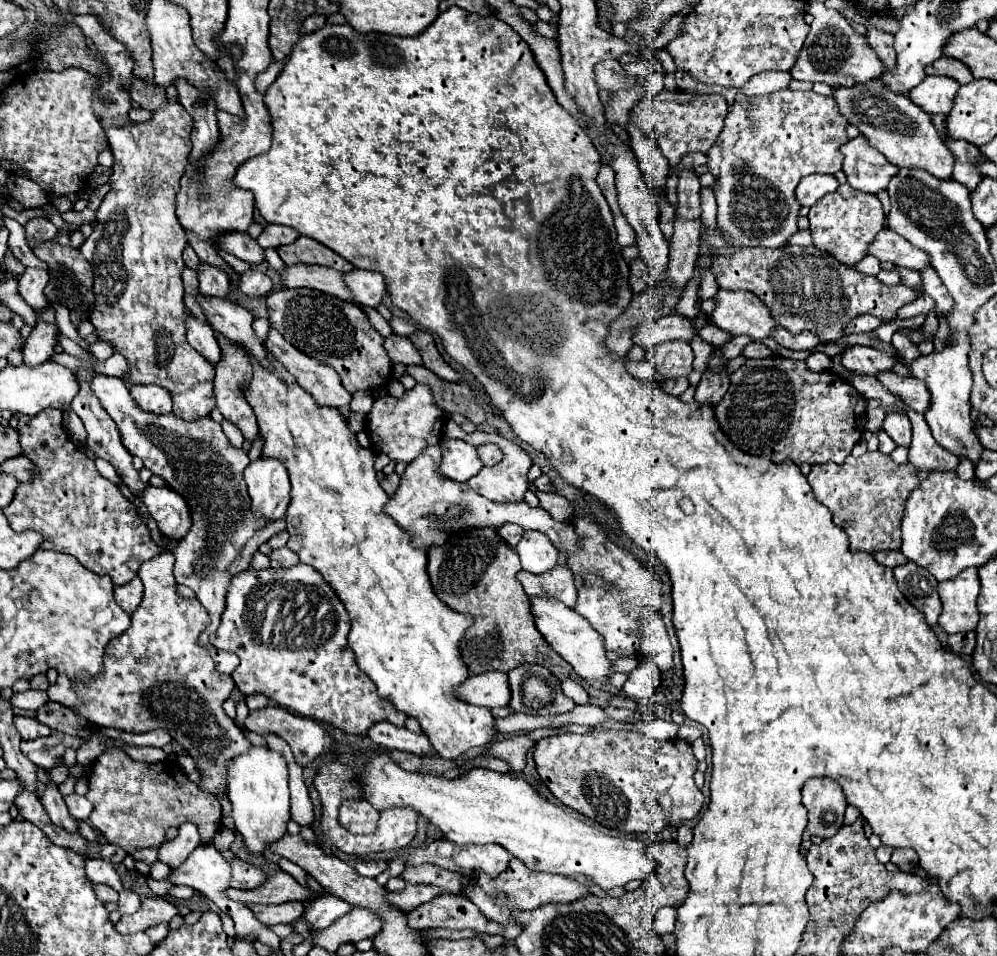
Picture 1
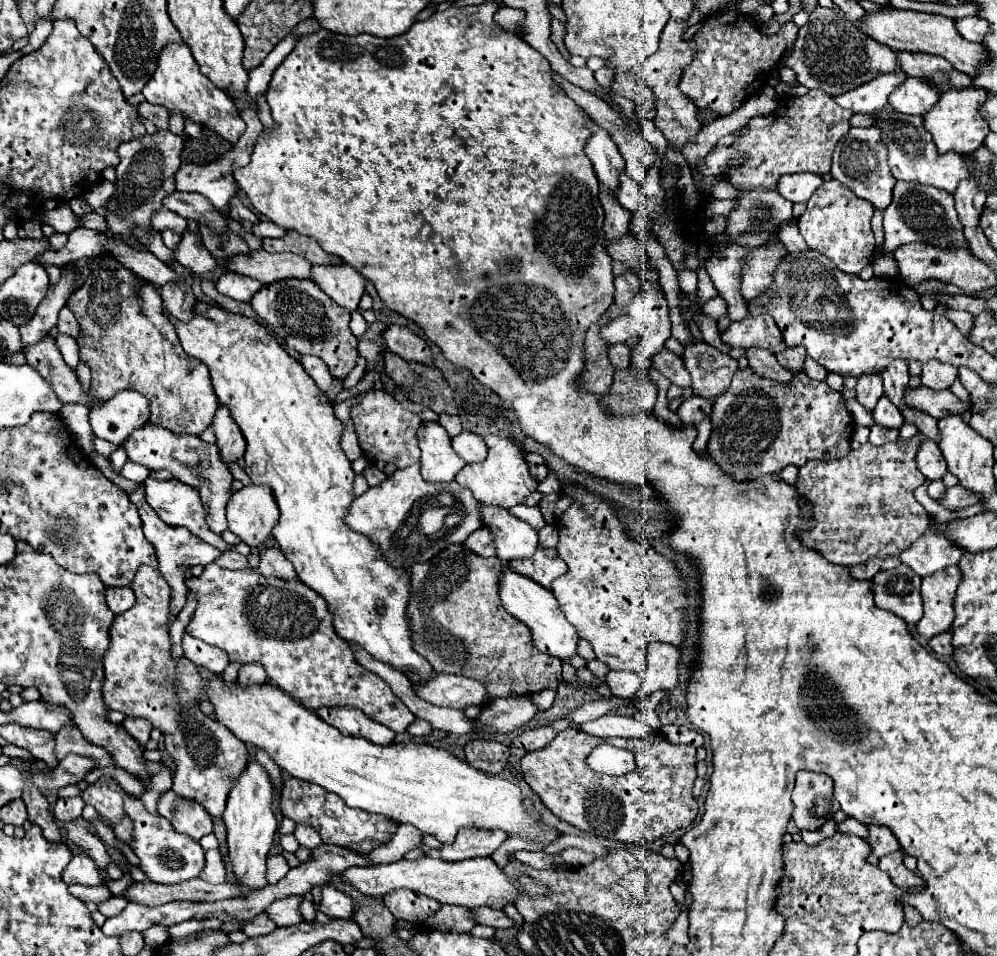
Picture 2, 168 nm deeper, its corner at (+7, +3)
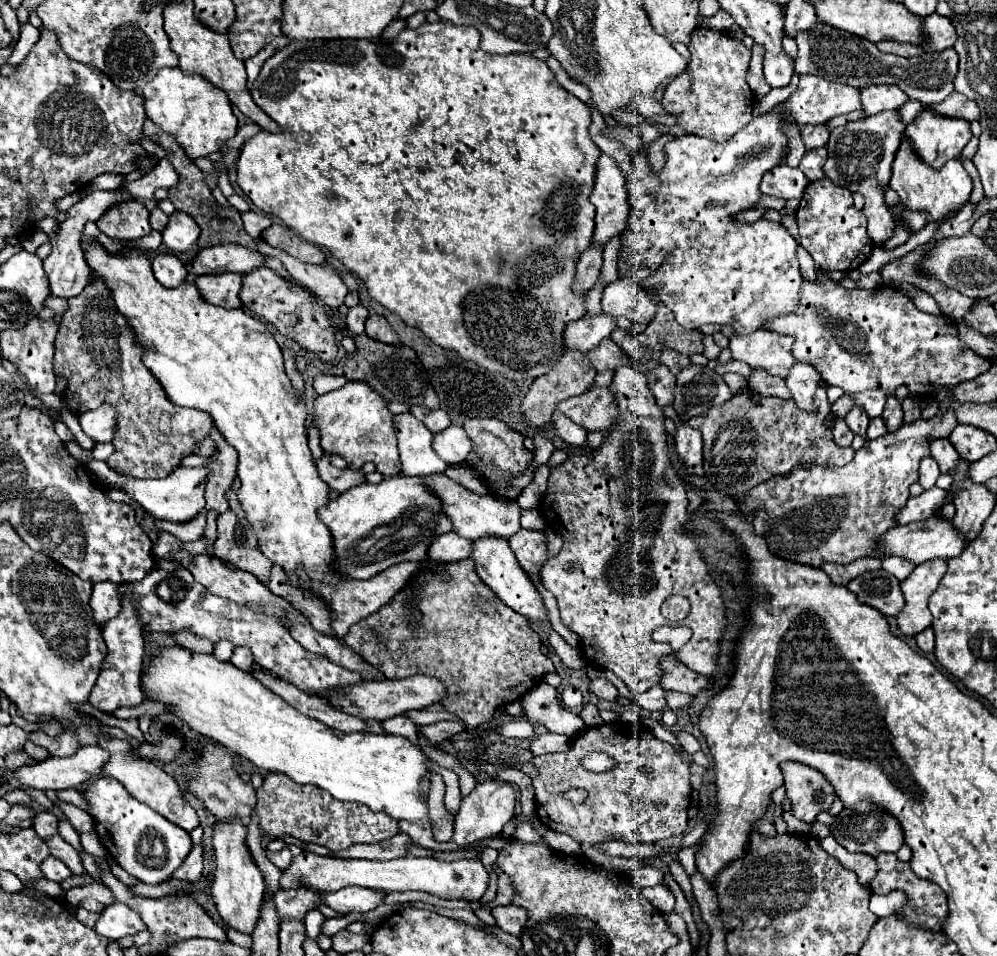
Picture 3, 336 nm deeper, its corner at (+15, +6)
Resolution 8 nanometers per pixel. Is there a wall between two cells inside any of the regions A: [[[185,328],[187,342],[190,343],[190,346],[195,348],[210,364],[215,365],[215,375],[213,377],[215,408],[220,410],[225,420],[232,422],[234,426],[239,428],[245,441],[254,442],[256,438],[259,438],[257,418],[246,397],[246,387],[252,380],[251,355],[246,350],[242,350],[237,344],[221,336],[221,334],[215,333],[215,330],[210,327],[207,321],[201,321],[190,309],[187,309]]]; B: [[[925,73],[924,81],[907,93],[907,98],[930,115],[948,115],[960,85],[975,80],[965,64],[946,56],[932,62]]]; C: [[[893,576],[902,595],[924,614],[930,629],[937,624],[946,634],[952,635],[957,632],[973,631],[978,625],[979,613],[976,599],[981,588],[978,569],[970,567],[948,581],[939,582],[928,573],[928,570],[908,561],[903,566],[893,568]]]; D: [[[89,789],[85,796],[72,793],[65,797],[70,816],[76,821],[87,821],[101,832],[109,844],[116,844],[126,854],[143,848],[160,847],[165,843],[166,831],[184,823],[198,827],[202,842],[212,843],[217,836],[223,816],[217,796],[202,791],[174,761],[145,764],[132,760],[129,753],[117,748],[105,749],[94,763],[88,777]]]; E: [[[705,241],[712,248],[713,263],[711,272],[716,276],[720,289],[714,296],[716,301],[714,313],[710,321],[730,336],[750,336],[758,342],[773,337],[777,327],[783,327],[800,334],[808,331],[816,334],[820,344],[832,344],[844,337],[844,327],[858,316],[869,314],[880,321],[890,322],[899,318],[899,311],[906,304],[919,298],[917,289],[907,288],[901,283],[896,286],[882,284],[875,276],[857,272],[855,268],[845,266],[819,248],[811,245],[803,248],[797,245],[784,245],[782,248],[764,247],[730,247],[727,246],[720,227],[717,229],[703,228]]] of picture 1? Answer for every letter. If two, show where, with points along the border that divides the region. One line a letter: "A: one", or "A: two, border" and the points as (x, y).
A: two, border (215, 333), (215, 339), (220, 348), (220, 359), (215, 365)
B: two, border (927, 75), (947, 75), (953, 77), (960, 84)
C: two, border (939, 582), (937, 584), (937, 593), (941, 610), (937, 617), (937, 623)
D: two, border (86, 795), (85, 797), (92, 805), (88, 816), (89, 819)
E: two, border (720, 289), (750, 291), (768, 308), (780, 326)

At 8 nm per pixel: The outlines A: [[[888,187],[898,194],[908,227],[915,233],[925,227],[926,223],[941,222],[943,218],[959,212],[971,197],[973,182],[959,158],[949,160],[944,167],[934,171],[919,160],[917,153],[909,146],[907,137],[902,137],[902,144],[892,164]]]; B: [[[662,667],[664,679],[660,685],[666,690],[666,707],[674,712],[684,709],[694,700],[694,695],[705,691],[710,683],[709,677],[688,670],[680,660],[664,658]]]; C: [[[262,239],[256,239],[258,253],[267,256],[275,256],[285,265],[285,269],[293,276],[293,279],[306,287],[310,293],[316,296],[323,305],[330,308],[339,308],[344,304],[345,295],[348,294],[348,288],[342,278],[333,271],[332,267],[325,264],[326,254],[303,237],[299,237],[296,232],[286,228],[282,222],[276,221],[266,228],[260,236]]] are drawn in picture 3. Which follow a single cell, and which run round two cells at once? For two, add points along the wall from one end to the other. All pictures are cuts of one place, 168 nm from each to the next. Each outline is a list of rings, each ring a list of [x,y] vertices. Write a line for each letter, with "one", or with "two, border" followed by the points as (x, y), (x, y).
A: two, border (903, 209), (921, 211), (925, 215), (926, 222)
B: two, border (666, 690), (674, 689), (693, 696)
C: two, border (262, 239), (271, 246), (286, 251), (294, 258), (309, 263), (324, 264)

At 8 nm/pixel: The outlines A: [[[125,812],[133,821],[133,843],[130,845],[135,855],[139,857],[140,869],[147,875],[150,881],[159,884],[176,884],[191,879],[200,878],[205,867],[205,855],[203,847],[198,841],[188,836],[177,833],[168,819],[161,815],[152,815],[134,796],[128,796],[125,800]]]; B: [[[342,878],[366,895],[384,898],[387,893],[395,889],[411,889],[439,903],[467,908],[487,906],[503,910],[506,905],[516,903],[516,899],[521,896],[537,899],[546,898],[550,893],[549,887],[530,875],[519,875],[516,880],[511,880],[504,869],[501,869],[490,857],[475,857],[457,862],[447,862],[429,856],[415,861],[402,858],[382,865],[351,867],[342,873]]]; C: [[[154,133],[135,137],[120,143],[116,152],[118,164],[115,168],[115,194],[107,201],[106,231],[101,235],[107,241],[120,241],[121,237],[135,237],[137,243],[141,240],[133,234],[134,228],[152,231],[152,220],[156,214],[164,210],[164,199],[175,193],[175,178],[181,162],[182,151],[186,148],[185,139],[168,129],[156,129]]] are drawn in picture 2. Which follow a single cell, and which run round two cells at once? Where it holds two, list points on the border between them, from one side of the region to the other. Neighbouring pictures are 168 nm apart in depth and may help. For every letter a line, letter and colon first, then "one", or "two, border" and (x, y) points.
A: one
B: one
C: one

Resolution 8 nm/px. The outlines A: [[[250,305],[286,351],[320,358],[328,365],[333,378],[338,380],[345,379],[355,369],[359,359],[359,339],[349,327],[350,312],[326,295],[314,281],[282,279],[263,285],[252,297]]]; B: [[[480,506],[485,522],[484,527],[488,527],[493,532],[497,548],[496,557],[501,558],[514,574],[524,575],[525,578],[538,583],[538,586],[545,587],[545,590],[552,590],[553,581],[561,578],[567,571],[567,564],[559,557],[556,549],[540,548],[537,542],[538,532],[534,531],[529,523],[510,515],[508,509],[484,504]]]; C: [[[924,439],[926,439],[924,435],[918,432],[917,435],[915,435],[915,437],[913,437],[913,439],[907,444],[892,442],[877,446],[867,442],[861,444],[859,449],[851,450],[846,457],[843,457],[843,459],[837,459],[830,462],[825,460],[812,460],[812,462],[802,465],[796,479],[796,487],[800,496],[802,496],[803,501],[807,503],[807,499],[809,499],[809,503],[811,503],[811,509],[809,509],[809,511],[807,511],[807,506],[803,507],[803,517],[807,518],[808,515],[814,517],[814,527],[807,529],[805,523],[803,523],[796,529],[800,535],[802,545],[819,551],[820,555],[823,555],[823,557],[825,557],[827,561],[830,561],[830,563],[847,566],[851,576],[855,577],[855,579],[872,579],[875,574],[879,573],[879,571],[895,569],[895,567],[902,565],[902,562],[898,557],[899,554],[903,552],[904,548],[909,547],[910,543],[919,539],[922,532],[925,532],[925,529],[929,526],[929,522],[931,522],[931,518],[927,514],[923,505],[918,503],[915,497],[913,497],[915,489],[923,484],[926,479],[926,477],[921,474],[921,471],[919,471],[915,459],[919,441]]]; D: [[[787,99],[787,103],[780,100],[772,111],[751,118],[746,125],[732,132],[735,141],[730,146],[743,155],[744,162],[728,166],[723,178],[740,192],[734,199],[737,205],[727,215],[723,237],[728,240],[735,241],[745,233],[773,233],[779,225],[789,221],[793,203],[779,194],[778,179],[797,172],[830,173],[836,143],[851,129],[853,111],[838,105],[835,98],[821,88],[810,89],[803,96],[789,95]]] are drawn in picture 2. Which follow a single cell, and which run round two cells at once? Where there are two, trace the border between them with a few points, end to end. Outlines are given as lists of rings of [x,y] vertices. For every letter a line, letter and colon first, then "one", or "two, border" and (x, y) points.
A: one
B: two, border (538, 546), (531, 557), (515, 558), (506, 564)
C: two, border (897, 556), (873, 556), (865, 562), (852, 564), (847, 567)
D: one

